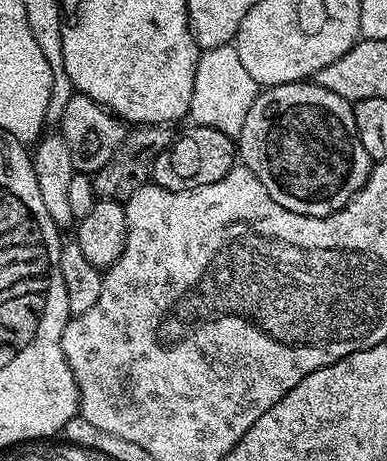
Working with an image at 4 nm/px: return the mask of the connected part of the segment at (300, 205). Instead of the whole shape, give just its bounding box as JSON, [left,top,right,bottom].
[239,80,371,218]

